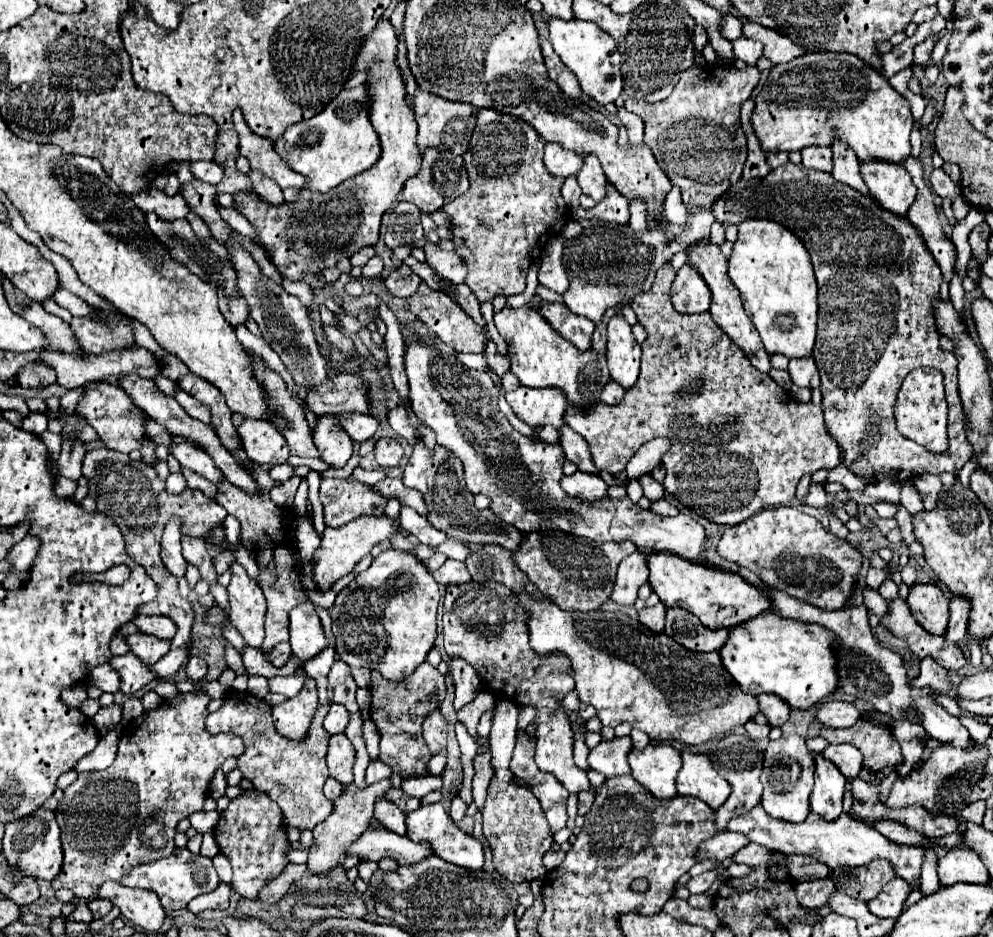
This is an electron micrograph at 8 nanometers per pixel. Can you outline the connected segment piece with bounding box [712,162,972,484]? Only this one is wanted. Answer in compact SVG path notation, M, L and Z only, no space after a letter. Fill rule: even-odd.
M784 164L774 168L766 178L752 178L736 182L736 200L734 188L728 190L718 202L712 206L714 218L724 224L742 224L750 218L766 218L786 226L792 234L800 238L812 256L812 266L818 280L818 336L812 358L818 364L822 376L822 408L824 422L830 430L830 436L838 440L842 452L842 464L852 470L856 476L864 478L866 484L880 482L884 478L892 478L896 482L912 480L920 474L958 474L962 466L970 460L972 446L966 440L966 422L958 396L958 380L956 366L958 360L952 352L944 352L938 344L938 330L934 326L934 308L932 302L938 296L938 288L942 284L942 272L930 256L922 236L914 226L882 206L878 206L872 198L860 194L858 190L836 182L832 174L804 168L802 164ZM922 366L938 368L944 374L946 396L948 396L948 438L950 448L944 454L932 454L924 450L920 444L910 442L896 430L894 422L894 404L898 388L904 376Z

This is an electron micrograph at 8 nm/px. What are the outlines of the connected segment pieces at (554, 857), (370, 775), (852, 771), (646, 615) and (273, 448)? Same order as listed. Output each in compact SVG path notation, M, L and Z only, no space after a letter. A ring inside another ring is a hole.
M548 850L548 852L544 854L544 866L546 866L548 870L554 870L554 868L558 868L558 866L562 864L564 856L566 856L566 852L564 852L564 850L558 850L558 852Z
M372 760L366 770L366 784L374 784L384 778L390 778L390 774L392 774L392 770L388 764L382 764L380 760Z
M828 744L822 752L820 752L826 760L830 760L832 764L838 766L838 770L844 774L848 780L856 778L858 772L862 770L862 754L858 752L858 748L850 746L850 744Z
M656 604L652 608L644 608L642 612L638 612L640 622L650 628L652 632L662 632L664 628L664 616L666 616L666 606L664 604Z
M244 420L238 426L242 450L256 464L286 464L290 450L286 438L268 420Z

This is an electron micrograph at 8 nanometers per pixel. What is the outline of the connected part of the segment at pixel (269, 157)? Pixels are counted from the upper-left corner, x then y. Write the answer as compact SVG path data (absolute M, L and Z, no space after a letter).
M234 112L234 128L240 134L240 154L250 160L250 166L260 170L264 176L272 178L280 188L306 188L306 178L296 174L276 152L274 142L262 136L256 136L242 118L242 112Z

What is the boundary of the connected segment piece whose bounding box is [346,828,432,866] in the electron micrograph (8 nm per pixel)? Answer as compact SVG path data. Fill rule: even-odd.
M368 830L364 832L346 854L356 854L360 860L380 860L384 856L394 858L400 866L416 864L426 856L432 856L432 850L426 842L412 842L408 836L398 836L388 830Z

